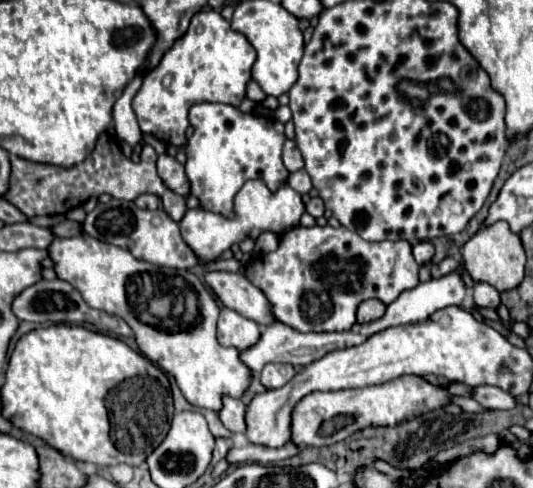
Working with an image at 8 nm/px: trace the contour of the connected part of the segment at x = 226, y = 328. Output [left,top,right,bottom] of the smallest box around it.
[218,309,260,351]

